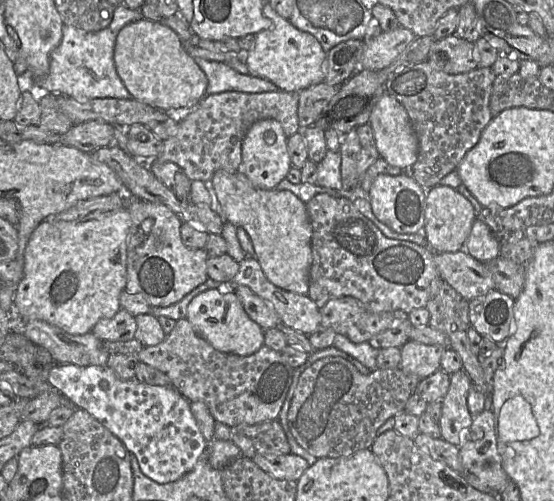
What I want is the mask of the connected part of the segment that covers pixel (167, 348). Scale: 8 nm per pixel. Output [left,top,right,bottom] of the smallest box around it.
[136,319,295,427]

